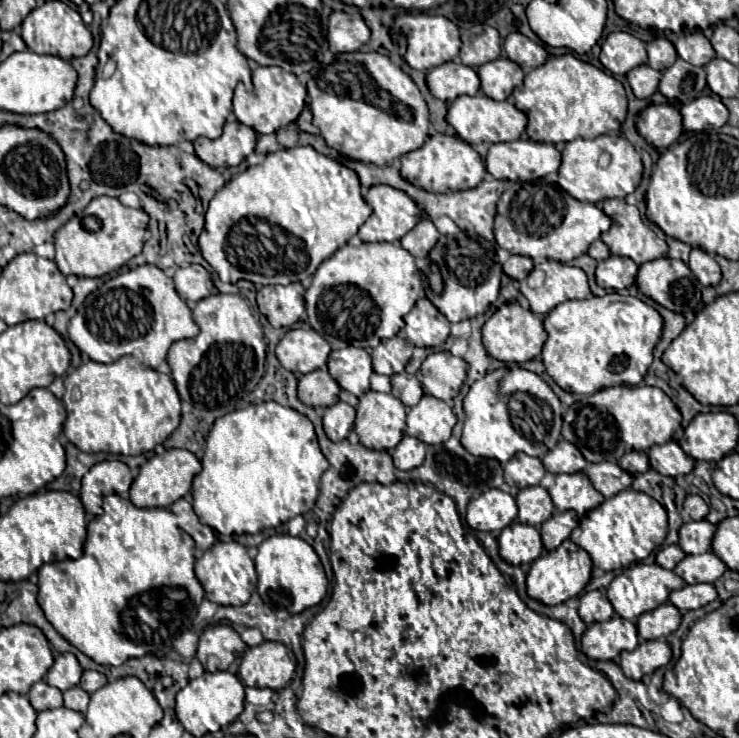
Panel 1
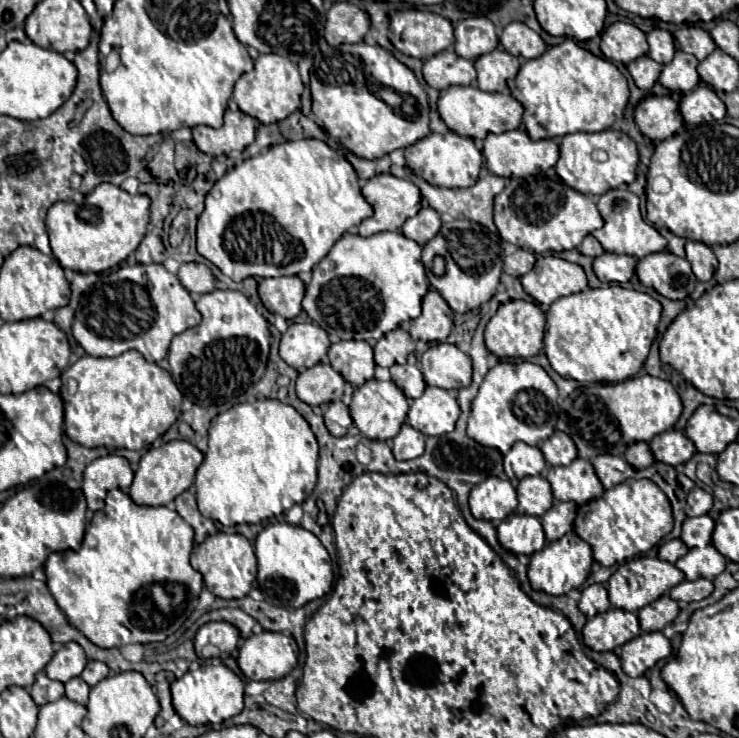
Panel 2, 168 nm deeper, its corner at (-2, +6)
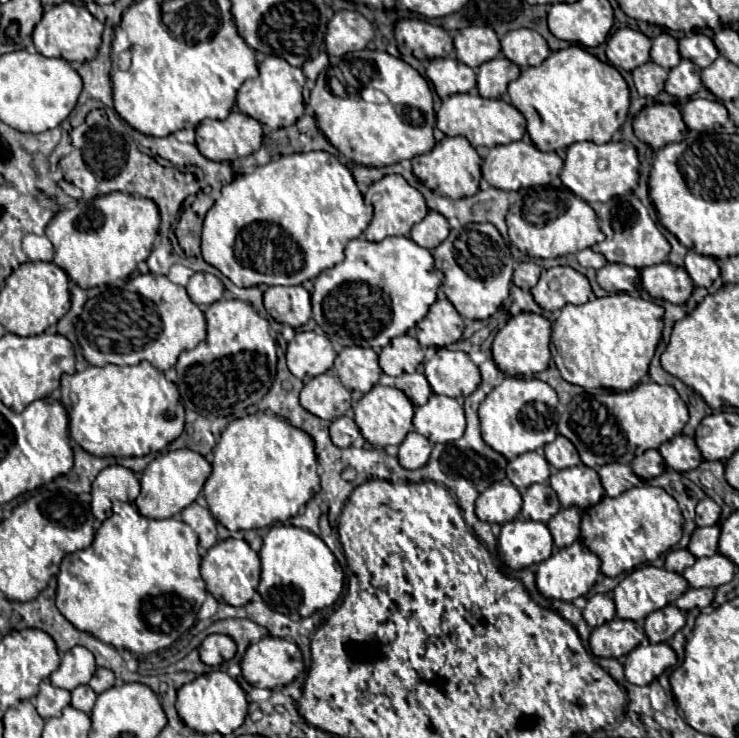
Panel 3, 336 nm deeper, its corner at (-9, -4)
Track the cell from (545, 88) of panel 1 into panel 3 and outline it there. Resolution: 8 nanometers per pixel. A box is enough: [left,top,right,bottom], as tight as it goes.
[509,45,629,151]

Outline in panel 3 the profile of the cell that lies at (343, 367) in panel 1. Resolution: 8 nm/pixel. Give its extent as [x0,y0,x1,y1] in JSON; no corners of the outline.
[335,347,381,393]

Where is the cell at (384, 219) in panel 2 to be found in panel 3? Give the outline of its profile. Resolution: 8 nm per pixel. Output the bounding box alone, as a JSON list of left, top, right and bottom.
[365,175,429,243]

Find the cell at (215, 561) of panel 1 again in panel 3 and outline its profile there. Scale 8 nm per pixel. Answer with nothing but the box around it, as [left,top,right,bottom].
[201,539,261,607]

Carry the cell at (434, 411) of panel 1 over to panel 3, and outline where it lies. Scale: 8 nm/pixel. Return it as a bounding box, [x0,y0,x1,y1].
[413,393,465,443]

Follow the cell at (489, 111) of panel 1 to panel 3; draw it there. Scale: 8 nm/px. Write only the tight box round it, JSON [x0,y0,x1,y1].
[437,93,527,147]

